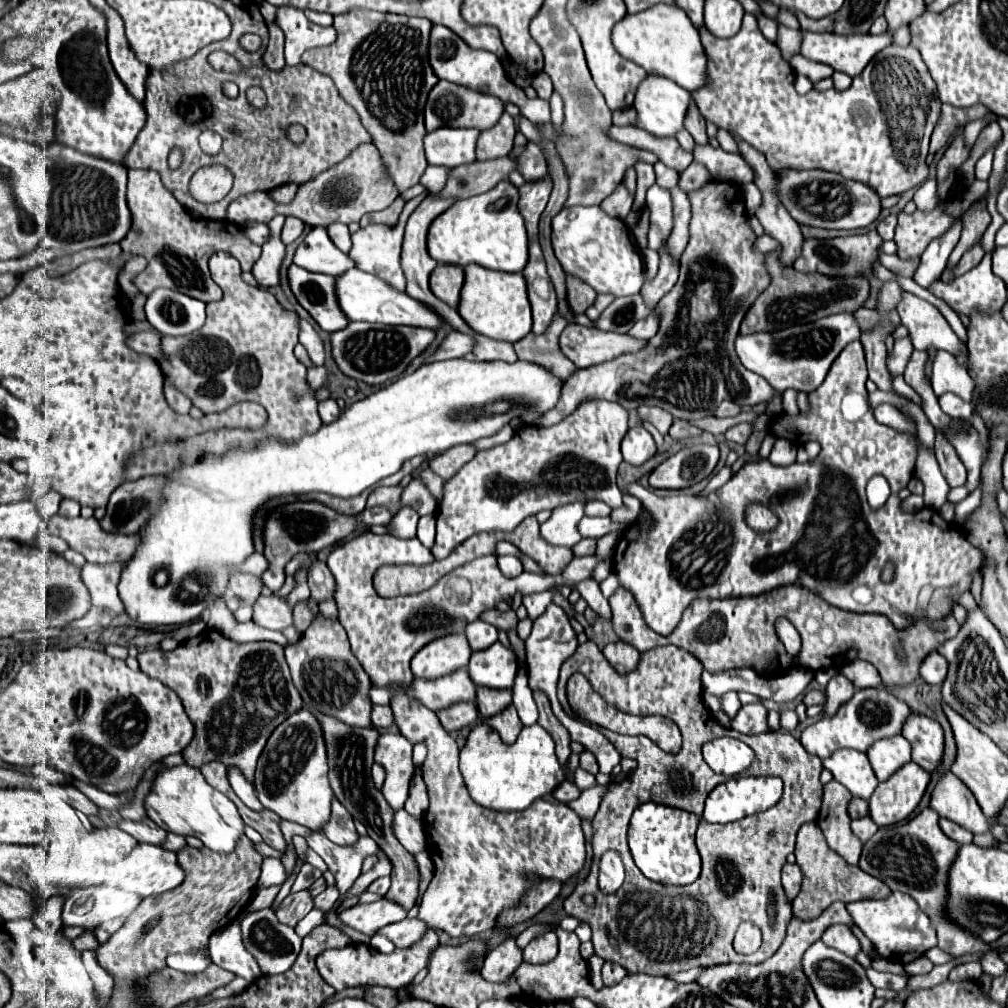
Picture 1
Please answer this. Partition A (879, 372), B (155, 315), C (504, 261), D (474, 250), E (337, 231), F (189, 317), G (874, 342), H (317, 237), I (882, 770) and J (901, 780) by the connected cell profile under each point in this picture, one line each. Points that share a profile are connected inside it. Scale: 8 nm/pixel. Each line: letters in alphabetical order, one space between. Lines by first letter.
A G
B F
C D
E
H
I
J

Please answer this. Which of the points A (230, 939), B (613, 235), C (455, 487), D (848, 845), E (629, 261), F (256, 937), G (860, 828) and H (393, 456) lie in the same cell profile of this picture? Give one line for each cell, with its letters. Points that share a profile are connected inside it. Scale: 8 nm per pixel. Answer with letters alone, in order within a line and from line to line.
A
B E
C
D
F
G
H

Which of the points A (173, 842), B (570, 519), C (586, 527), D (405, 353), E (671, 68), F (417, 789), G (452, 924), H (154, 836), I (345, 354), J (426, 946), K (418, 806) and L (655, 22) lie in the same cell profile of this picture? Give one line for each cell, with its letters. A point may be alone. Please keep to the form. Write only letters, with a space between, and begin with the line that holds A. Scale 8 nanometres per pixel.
A
B
C
D I
E L
F K
G
H
J

